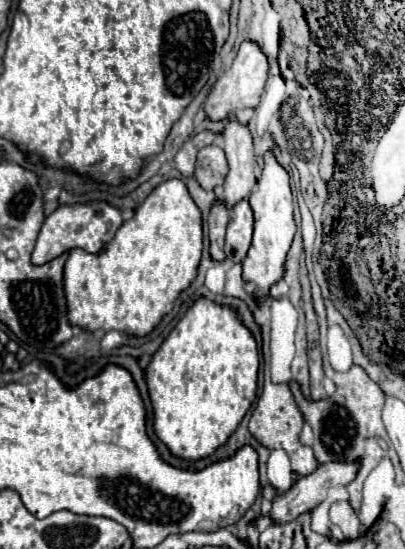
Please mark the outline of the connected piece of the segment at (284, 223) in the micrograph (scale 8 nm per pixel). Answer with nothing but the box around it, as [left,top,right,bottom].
[241,154,297,304]

